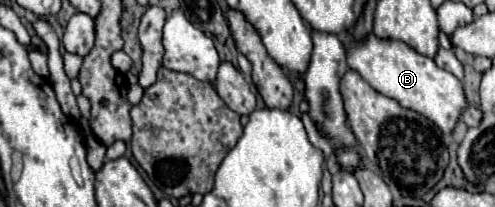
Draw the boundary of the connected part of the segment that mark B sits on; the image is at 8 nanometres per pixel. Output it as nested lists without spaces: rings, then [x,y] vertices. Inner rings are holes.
[[[370,34],[366,40],[350,40],[346,46],[348,66],[356,70],[376,92],[394,98],[402,108],[412,108],[420,112],[428,120],[432,120],[446,136],[454,132],[456,122],[462,112],[468,108],[468,100],[462,88],[462,82],[450,72],[436,66],[436,62],[428,56],[418,54],[408,44],[398,40],[380,40]]]

